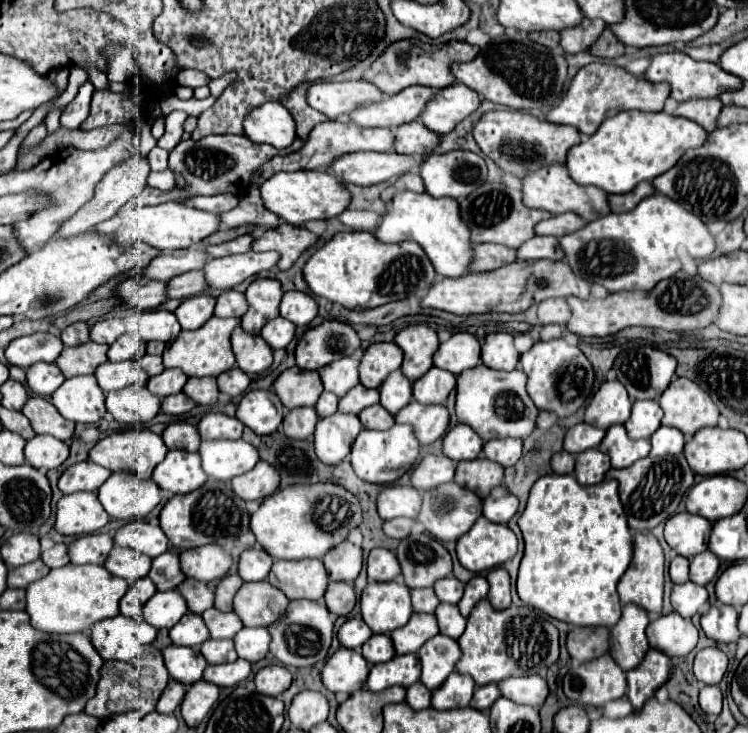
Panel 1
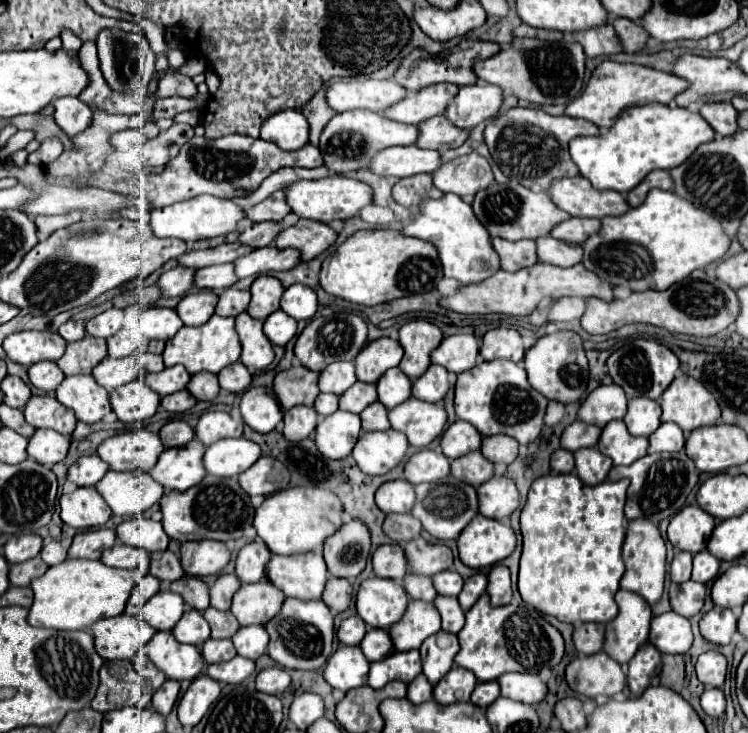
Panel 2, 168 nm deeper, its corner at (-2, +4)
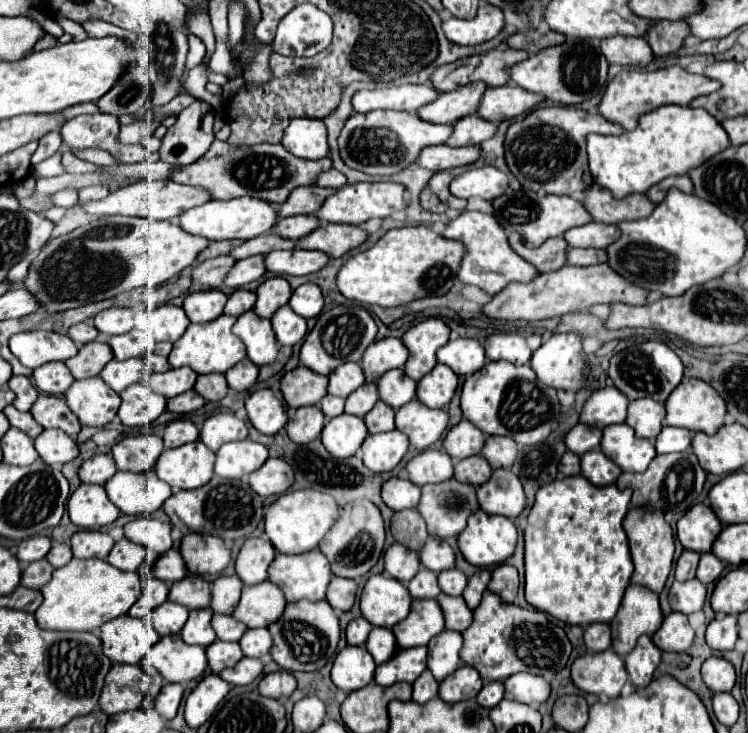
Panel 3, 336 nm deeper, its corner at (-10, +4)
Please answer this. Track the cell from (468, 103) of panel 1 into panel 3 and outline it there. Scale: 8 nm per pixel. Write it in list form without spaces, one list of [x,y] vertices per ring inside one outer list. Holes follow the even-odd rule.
[[[513,85],[489,87],[485,91],[475,115],[483,117],[491,123],[501,123],[505,119],[523,115],[525,111],[533,109],[541,101],[543,101],[543,97],[539,97],[537,93],[531,93],[527,89],[521,89],[521,87],[513,87]]]

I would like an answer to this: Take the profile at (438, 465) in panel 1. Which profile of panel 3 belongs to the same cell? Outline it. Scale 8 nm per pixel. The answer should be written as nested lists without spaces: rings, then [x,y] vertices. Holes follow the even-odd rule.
[[[427,449],[415,455],[407,463],[409,481],[415,485],[427,485],[427,483],[441,483],[453,477],[453,463],[451,457],[445,451],[439,449]]]

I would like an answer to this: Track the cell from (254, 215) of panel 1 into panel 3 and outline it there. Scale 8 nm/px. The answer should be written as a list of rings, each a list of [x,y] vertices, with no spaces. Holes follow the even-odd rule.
[[[313,185],[293,189],[291,195],[287,197],[287,201],[277,209],[277,215],[291,217],[291,215],[315,213],[321,207],[323,199],[331,193],[335,193],[335,189],[321,189],[321,187],[313,187]]]

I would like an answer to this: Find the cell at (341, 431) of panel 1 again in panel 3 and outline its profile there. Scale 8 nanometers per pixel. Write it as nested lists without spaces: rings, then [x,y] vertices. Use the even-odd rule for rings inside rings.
[[[343,413],[343,415],[327,421],[327,425],[323,427],[321,441],[333,457],[345,459],[345,457],[351,457],[357,453],[357,449],[365,441],[365,437],[367,437],[365,421],[357,415]]]

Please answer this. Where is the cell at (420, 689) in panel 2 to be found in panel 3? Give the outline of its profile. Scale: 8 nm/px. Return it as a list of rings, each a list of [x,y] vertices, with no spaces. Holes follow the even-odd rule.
[[[423,671],[419,679],[413,683],[413,701],[427,703],[429,699],[437,697],[437,689],[439,689],[439,683],[431,675],[431,671]]]

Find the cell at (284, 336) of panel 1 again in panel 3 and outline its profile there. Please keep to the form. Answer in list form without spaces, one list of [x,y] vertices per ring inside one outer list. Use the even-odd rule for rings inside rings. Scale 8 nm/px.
[[[287,305],[277,309],[277,313],[273,315],[271,323],[273,323],[273,331],[277,335],[279,345],[295,345],[307,333],[305,319],[299,317],[295,311],[291,311]]]

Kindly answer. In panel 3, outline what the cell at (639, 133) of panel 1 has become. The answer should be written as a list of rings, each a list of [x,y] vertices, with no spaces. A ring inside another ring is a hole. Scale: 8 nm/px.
[[[661,105],[639,117],[639,125],[623,135],[595,135],[587,137],[589,171],[593,179],[609,189],[617,199],[631,193],[645,193],[651,185],[669,175],[685,175],[689,169],[701,165],[715,153],[729,147],[729,137],[721,123],[705,109],[691,109],[679,105]]]

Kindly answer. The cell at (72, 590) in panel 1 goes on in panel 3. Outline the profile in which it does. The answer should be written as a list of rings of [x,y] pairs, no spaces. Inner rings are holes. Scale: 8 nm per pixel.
[[[71,559],[65,567],[53,571],[47,585],[41,587],[43,603],[35,611],[37,625],[53,631],[95,631],[103,623],[125,615],[141,595],[139,573],[127,573],[103,559]]]

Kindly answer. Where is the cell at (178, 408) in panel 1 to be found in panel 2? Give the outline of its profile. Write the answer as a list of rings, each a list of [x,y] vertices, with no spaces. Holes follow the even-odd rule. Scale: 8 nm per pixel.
[[[187,389],[161,399],[161,407],[165,411],[169,411],[169,413],[183,413],[183,411],[191,409],[195,403],[197,403],[197,399]]]

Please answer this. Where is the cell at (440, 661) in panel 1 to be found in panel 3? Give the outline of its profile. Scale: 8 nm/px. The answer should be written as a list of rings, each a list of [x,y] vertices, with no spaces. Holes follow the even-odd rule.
[[[445,629],[435,639],[429,641],[429,659],[427,667],[437,681],[449,677],[461,665],[459,651],[463,647],[463,637],[459,631]]]

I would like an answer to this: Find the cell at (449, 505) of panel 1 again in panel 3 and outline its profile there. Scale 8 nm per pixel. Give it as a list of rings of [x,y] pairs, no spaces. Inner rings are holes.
[[[449,479],[443,483],[435,483],[435,485],[423,485],[421,491],[423,491],[423,495],[417,505],[417,511],[425,519],[427,531],[433,537],[441,537],[441,539],[457,537],[465,529],[467,519],[479,511],[479,501],[477,501],[477,493],[475,493],[473,485]]]

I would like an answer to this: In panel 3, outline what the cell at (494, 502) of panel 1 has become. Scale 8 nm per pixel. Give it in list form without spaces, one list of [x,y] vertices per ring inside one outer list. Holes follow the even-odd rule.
[[[495,469],[485,485],[477,487],[477,499],[485,513],[515,519],[525,509],[525,493],[519,477],[507,469]]]

